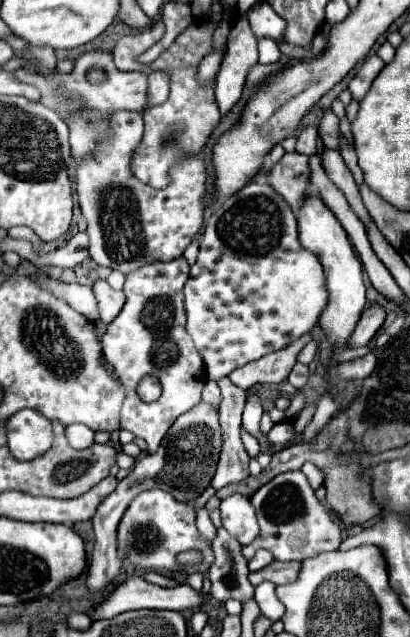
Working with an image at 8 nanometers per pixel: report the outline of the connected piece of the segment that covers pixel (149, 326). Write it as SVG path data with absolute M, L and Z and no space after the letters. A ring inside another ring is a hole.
M184 257L180 259L172 259L172 261L154 261L152 265L142 265L140 269L132 271L126 275L126 283L124 283L124 293L126 293L126 305L120 311L120 315L108 325L104 337L102 337L102 349L104 349L104 357L106 361L114 367L116 375L120 377L124 389L126 389L126 399L122 403L122 413L120 413L120 427L134 433L136 437L142 437L148 443L148 453L154 453L162 441L162 437L166 435L166 431L170 429L170 425L188 409L192 409L194 405L200 403L202 397L202 389L204 389L204 361L200 357L200 353L196 351L196 347L192 345L192 337L186 331L186 309L184 309L184 283L188 279L188 263ZM158 361L166 361L162 367L158 367ZM148 373L154 373L162 385L162 395L160 399L156 399L154 403L144 403L138 393L136 387L140 383L142 377L146 377Z

